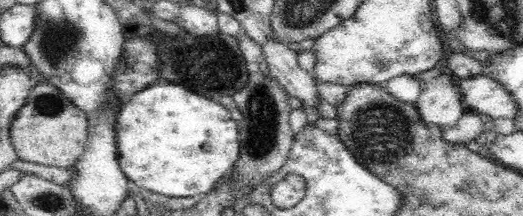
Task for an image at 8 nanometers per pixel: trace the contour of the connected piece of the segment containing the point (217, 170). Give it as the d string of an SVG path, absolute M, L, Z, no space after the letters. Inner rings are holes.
M158 80L150 84L150 86L140 89L136 94L131 96L130 100L126 100L126 102L122 104L118 119L116 120L116 147L118 147L120 168L122 168L122 172L126 174L126 177L129 178L132 185L135 184L146 192L176 198L195 197L198 199L200 196L209 193L210 190L215 188L216 182L218 182L226 172L235 168L236 161L240 156L238 125L237 122L230 117L230 110L224 108L222 104L216 104L216 102L210 100L210 98L204 98L204 96L200 96L200 94L190 92L190 90L184 88L182 84L170 84L170 82L164 82L164 80Z

